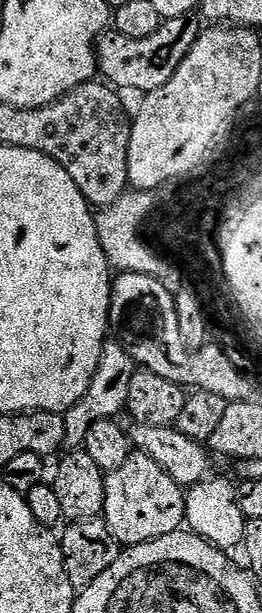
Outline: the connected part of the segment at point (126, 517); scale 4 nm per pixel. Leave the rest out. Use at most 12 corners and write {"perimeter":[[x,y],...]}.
{"perimeter":[[148,453],[105,476],[103,518],[134,547],[182,530],[186,492]]}

